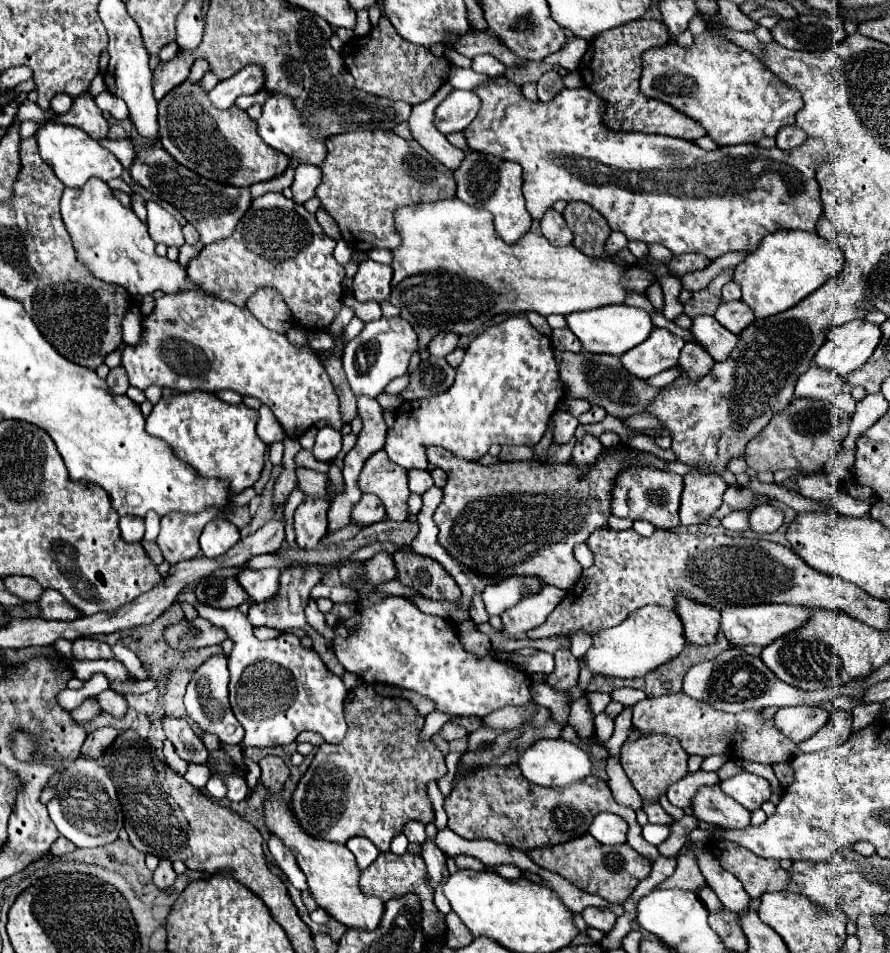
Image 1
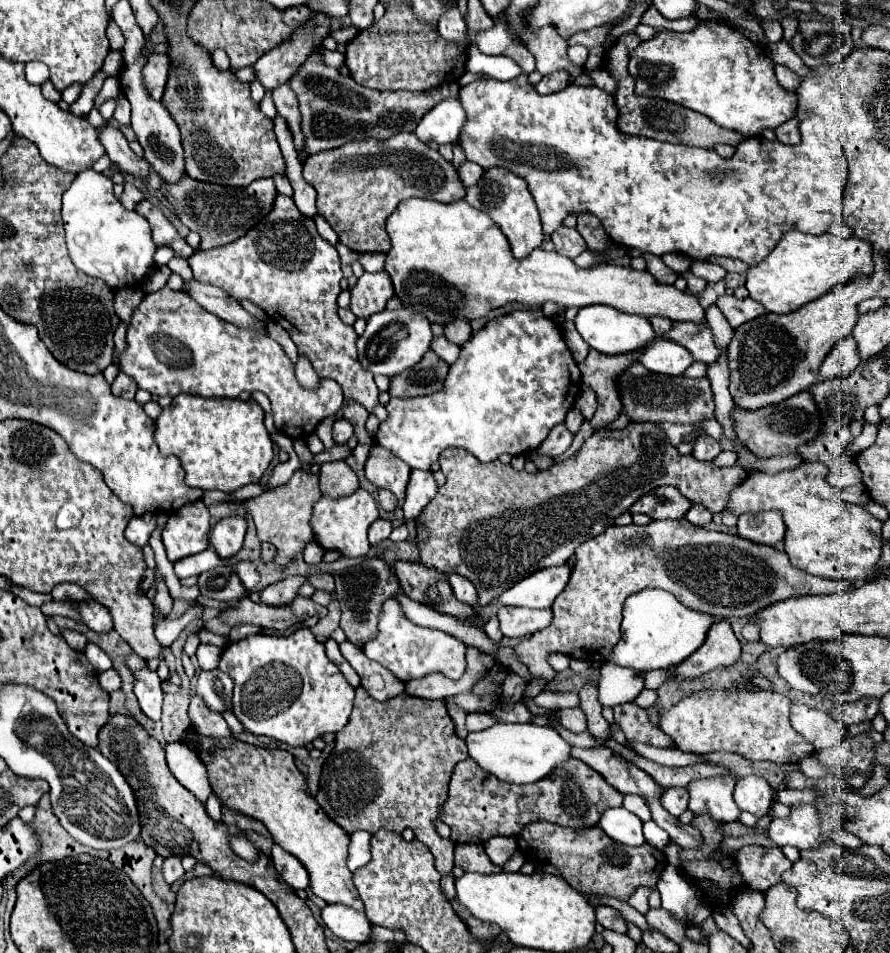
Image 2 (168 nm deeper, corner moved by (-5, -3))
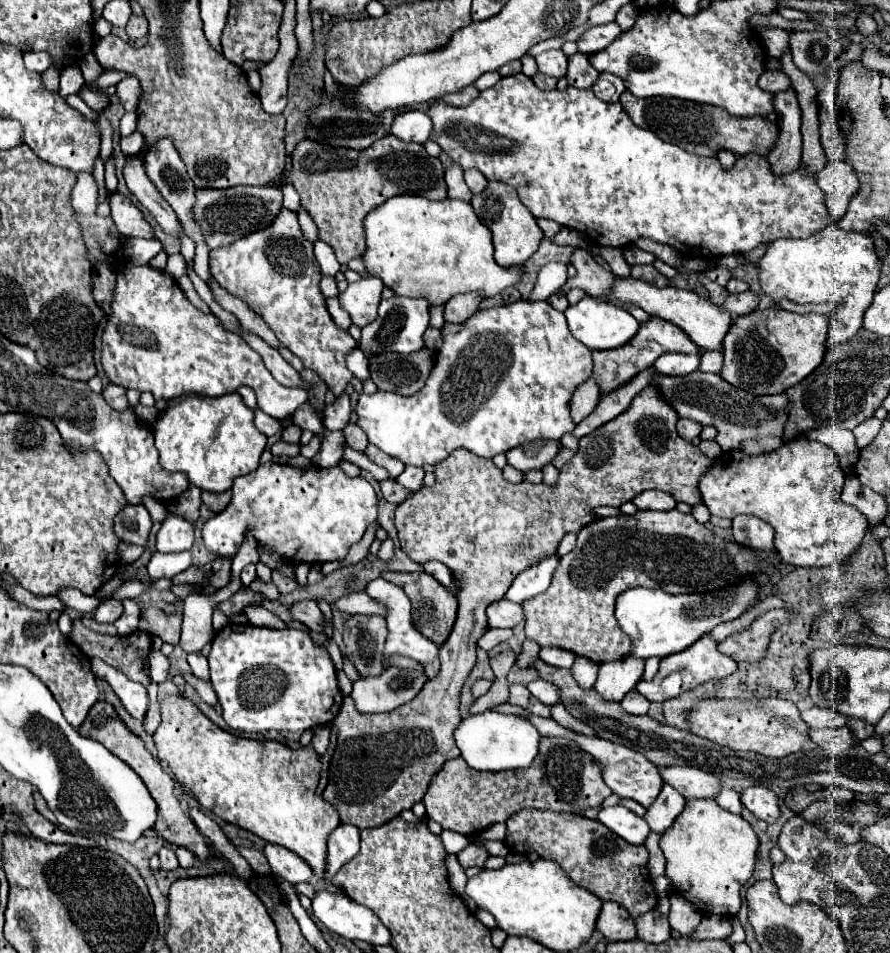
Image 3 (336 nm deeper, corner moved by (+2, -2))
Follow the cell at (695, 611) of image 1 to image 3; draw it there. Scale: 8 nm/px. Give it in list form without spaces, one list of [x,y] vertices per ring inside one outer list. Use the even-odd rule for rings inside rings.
[[[704,635],[702,639],[698,639],[694,645],[690,645],[686,651],[682,653],[676,653],[676,655],[670,655],[670,657],[664,657],[660,661],[660,671],[658,675],[654,677],[654,681],[646,683],[646,681],[640,681],[638,683],[638,693],[642,693],[648,701],[666,701],[666,699],[672,699],[688,689],[694,689],[696,685],[704,683],[704,681],[710,681],[710,679],[720,679],[720,677],[728,677],[730,673],[736,671],[736,661],[724,653],[718,651],[718,641],[714,641],[712,635]]]

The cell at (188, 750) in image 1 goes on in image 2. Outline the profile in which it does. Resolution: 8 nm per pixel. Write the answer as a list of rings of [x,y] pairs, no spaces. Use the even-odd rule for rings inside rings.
[[[131,652],[125,658],[127,668],[133,672],[135,676],[135,684],[133,684],[133,692],[139,700],[139,706],[143,710],[145,716],[149,716],[151,720],[159,720],[161,718],[161,700],[163,700],[163,690],[161,690],[161,680],[157,676],[155,670],[151,670],[147,666],[147,662]]]

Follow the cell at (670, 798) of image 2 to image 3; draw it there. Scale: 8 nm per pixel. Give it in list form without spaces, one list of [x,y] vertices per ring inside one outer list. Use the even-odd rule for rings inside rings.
[[[666,783],[662,787],[660,795],[656,797],[656,801],[646,811],[646,821],[648,821],[650,829],[656,833],[666,831],[672,825],[672,821],[676,819],[676,815],[682,813],[684,803],[686,803],[684,797]]]

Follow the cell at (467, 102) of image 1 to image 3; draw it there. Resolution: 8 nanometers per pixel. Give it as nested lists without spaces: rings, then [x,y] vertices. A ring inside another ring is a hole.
[[[408,111],[396,117],[390,133],[404,141],[426,143],[432,135],[432,119],[422,111]]]

